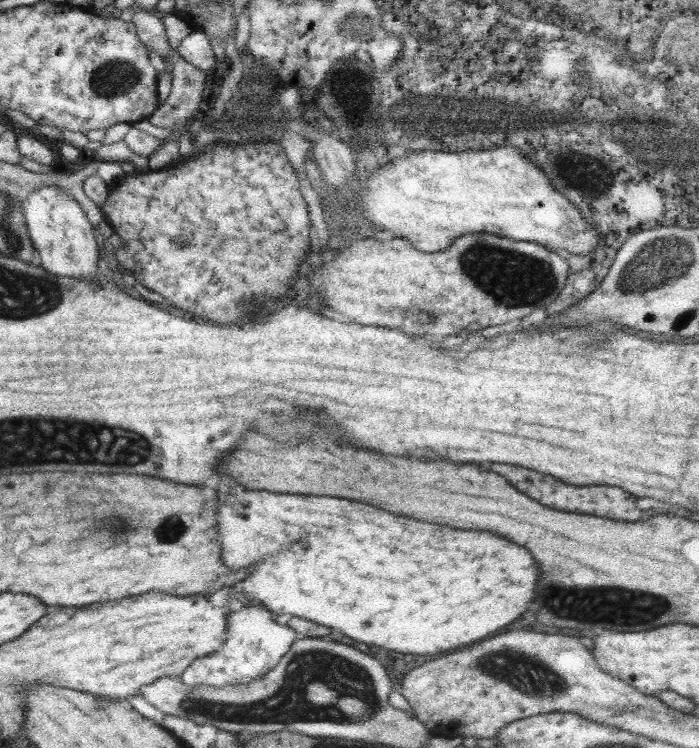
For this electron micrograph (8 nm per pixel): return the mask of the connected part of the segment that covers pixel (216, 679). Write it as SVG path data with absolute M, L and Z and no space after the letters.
M250 599L248 605L242 607L238 604L236 612L231 612L227 616L227 623L224 638L221 647L216 652L208 653L201 656L198 660L194 660L186 670L181 674L181 680L187 687L205 684L211 687L223 687L226 685L243 685L251 680L261 677L264 673L272 670L278 664L278 661L290 650L294 638L296 638L295 630L288 625L282 625L274 621L273 612Z

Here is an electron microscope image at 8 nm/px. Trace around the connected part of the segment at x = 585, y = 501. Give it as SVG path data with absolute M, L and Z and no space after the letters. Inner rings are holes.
M490 464L490 470L500 476L504 474L504 478L514 488L518 488L522 494L528 494L530 498L538 500L540 504L556 508L556 510L602 516L602 518L610 518L610 520L626 520L626 522L636 522L642 516L642 510L636 508L636 496L632 496L630 492L624 492L622 488L616 488L616 486L582 486L580 488L580 486L572 486L572 484L554 480L548 474L534 472L528 468L518 468L512 464Z

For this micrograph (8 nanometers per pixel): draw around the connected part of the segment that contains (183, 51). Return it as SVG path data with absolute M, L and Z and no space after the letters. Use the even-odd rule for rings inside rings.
M192 31L177 48L179 59L185 60L201 71L212 73L217 62L210 39L201 31Z

